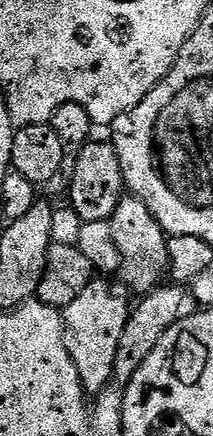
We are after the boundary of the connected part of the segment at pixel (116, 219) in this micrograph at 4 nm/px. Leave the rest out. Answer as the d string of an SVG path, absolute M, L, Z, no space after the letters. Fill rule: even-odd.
M132 195L122 196L119 207L110 215L111 232L119 247L121 256L121 272L119 280L129 289L134 289L137 295L144 295L162 284L169 267L167 243L169 237L160 223L147 211L147 203Z

